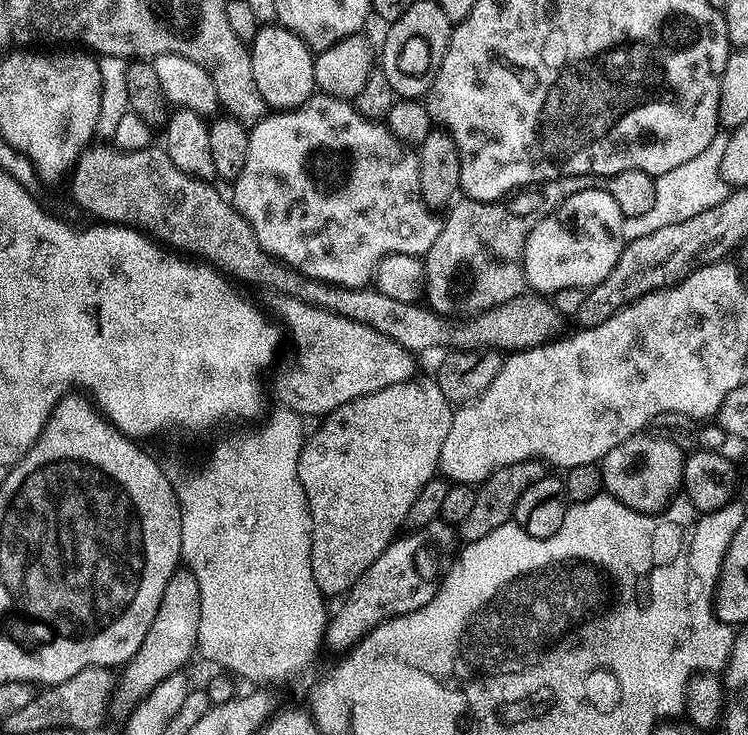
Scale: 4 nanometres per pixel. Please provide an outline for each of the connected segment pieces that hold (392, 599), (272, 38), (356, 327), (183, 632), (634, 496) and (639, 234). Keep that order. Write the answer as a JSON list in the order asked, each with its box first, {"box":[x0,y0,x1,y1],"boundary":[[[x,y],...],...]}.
[{"box":[327,518,458,654],"boundary":[[[433,518],[429,524],[422,525],[417,532],[403,536],[393,540],[384,551],[377,552],[375,562],[361,571],[358,582],[354,582],[354,586],[349,588],[339,601],[340,609],[337,612],[333,611],[328,621],[327,647],[337,648],[340,654],[347,653],[360,643],[363,636],[368,635],[385,620],[391,620],[393,616],[411,616],[414,610],[426,606],[426,602],[430,602],[430,598],[434,598],[434,594],[440,591],[440,581],[447,573],[458,548],[458,536],[453,525],[445,524],[439,518]]]},{"box":[250,26,317,110],"boundary":[[[275,26],[261,27],[259,34],[250,42],[252,53],[252,65],[254,66],[254,82],[258,82],[258,90],[262,98],[272,110],[287,110],[297,108],[306,103],[317,91],[316,79],[314,78],[314,56],[306,45],[292,33],[289,28]]]},{"box":[272,294,417,418],"boundary":[[[287,294],[279,299],[280,312],[288,319],[296,343],[296,361],[285,372],[278,373],[272,384],[287,411],[301,418],[323,418],[346,402],[386,390],[386,386],[401,384],[417,375],[417,357],[394,342],[394,338],[386,338],[386,334],[362,322],[315,304],[305,304]]]},{"box":[111,570,200,718],"boundary":[[[178,570],[166,582],[166,590],[162,590],[162,602],[158,602],[158,614],[154,614],[154,622],[150,622],[150,630],[146,630],[146,638],[142,638],[142,646],[128,663],[123,665],[124,672],[115,681],[111,701],[111,715],[127,718],[140,705],[141,700],[158,686],[158,682],[181,671],[184,663],[197,651],[196,639],[200,625],[200,591],[198,578],[194,578],[191,570]]]},{"box":[599,434,686,514],"boundary":[[[637,434],[626,438],[626,442],[618,442],[618,446],[607,452],[599,465],[604,492],[613,496],[616,503],[625,504],[631,512],[655,514],[664,511],[681,491],[686,452],[664,436],[648,435]]]},{"box":[625,134,730,241],"boundary":[[[717,134],[710,142],[710,146],[706,146],[706,150],[702,150],[702,154],[698,154],[698,158],[690,158],[690,162],[682,162],[682,166],[677,166],[675,170],[655,177],[654,206],[650,206],[650,210],[646,210],[646,214],[638,214],[625,219],[625,241],[640,240],[654,230],[662,230],[662,226],[670,226],[682,222],[686,218],[694,218],[694,214],[702,214],[702,210],[710,210],[714,206],[718,206],[718,202],[726,199],[730,186],[722,180],[719,166],[722,154],[726,150],[727,141],[727,135]]]}]

